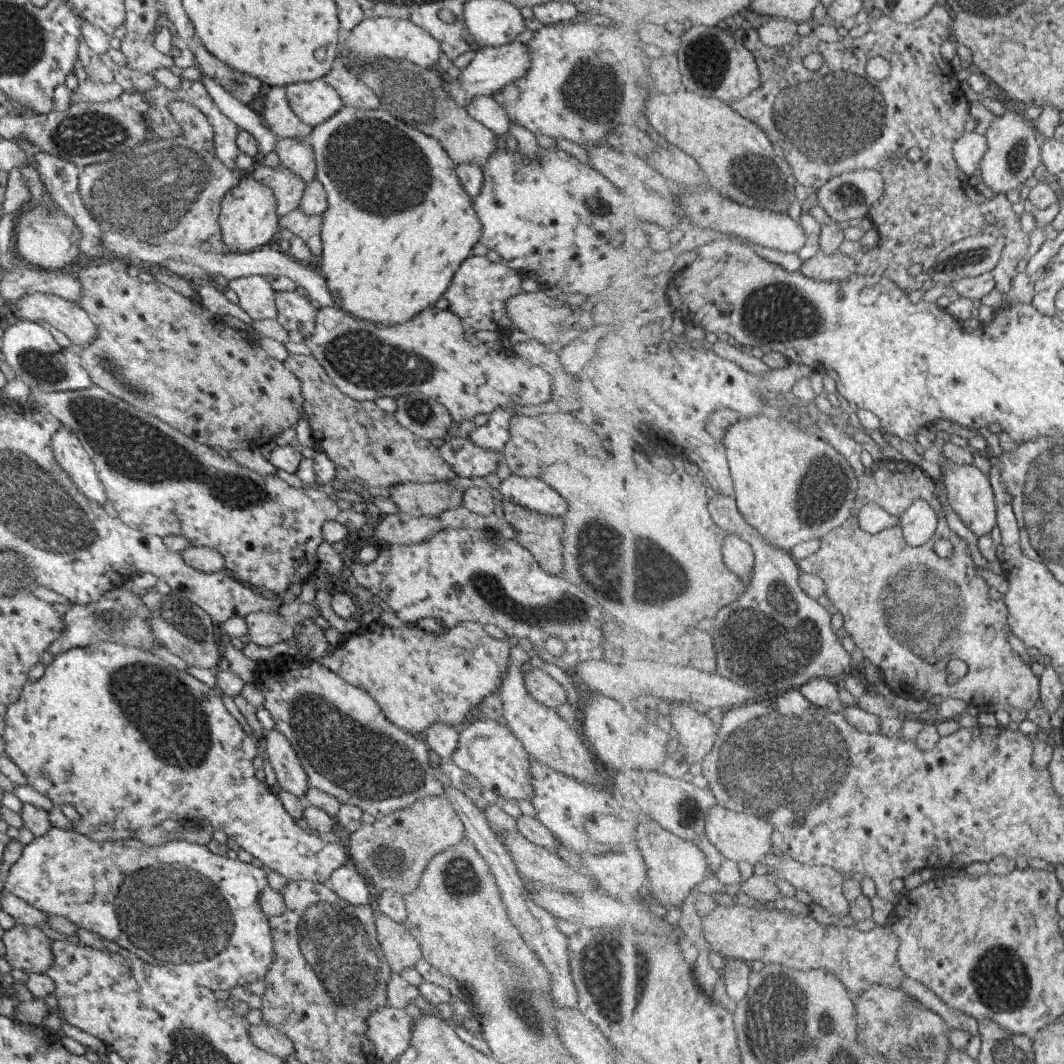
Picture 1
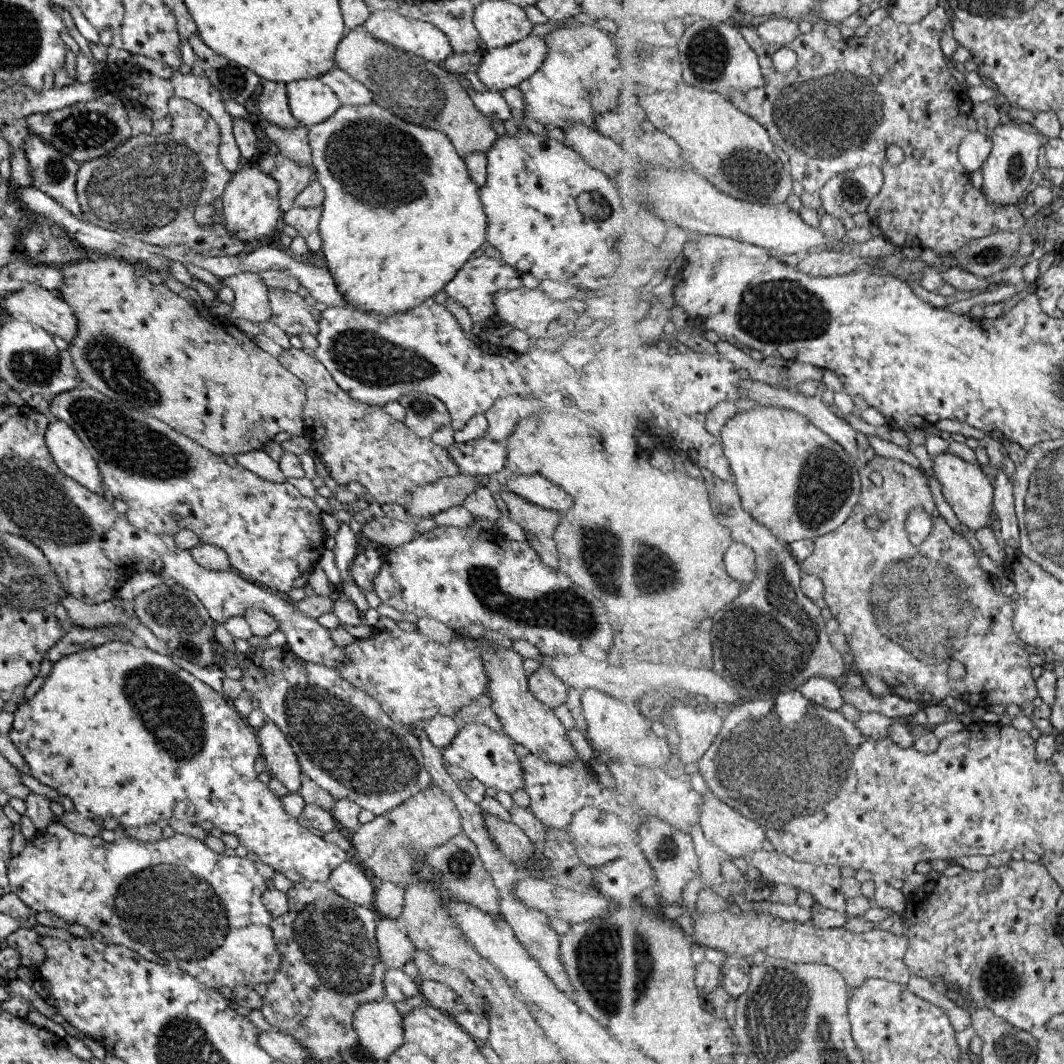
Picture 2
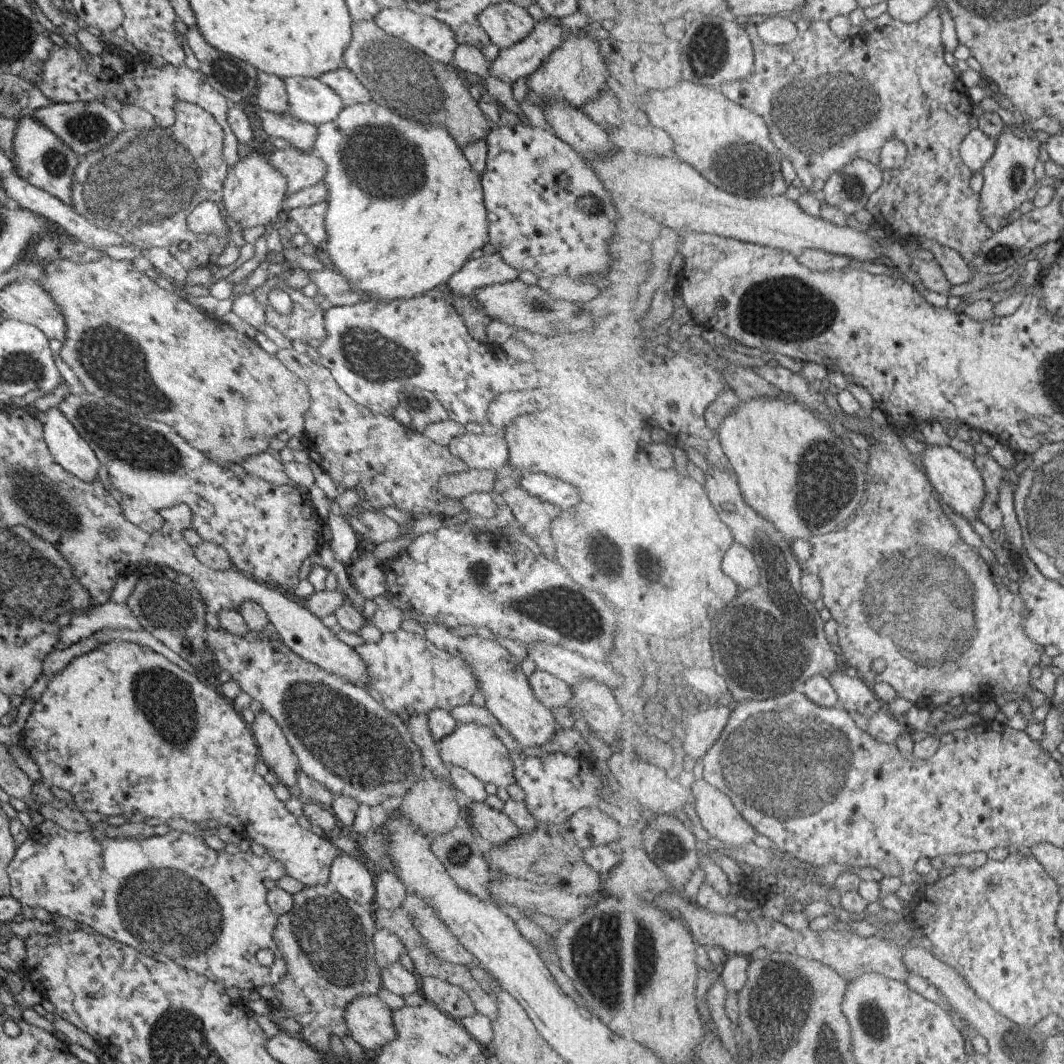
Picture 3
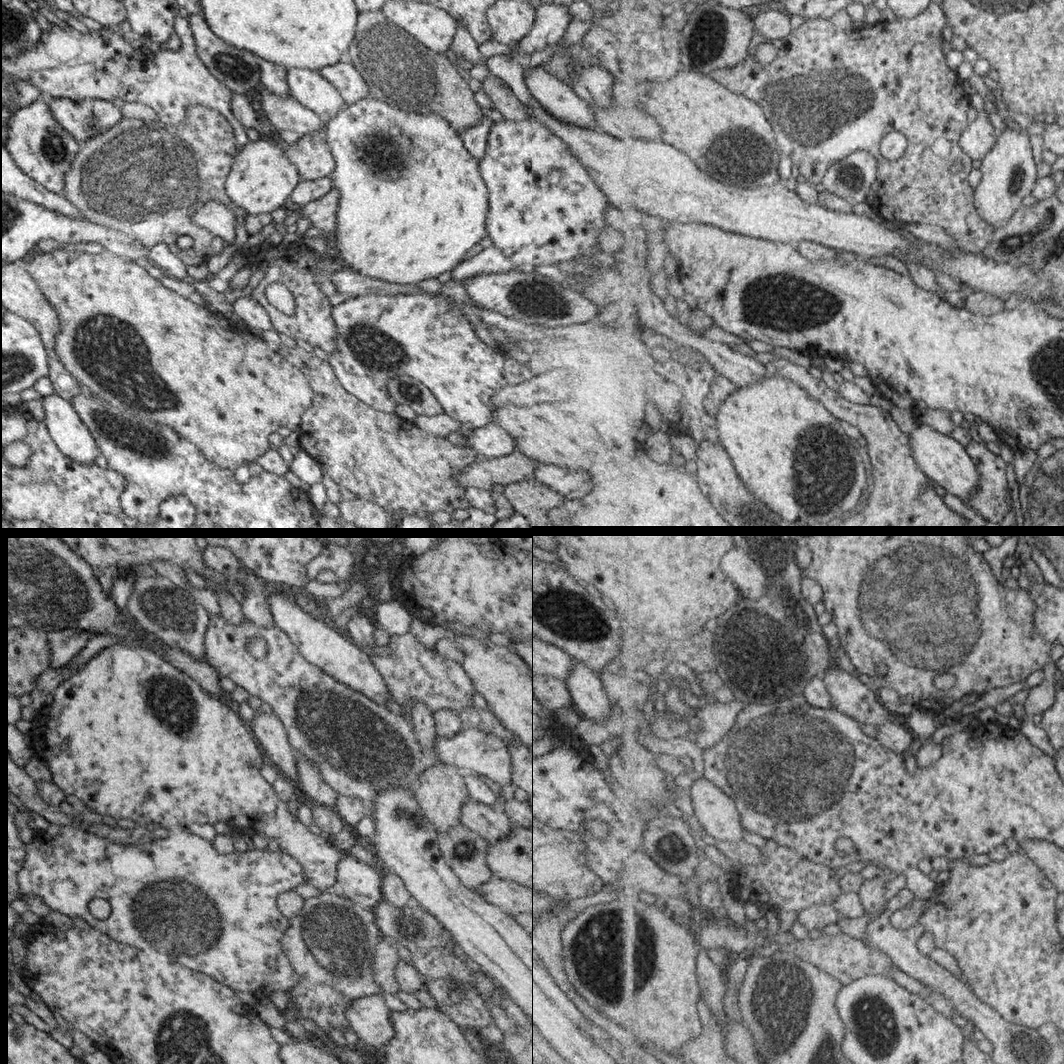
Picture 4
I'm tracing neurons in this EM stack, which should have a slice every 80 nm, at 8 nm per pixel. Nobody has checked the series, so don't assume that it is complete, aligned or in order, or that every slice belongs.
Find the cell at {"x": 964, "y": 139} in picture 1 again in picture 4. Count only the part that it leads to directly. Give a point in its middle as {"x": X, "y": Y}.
{"x": 981, "y": 137}

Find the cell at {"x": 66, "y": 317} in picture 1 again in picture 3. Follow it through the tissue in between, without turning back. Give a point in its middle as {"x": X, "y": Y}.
{"x": 23, "y": 299}

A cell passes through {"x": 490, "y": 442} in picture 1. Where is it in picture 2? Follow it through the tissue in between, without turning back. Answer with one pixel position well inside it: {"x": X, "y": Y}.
{"x": 502, "y": 416}

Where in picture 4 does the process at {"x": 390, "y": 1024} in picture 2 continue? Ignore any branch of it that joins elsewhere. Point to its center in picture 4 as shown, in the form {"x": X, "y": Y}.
{"x": 369, "y": 1016}

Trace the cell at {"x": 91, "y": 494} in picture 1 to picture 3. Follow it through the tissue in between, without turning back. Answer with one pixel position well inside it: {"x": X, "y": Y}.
{"x": 71, "y": 452}

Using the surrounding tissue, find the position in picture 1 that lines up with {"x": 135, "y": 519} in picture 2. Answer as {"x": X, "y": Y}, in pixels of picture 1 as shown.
{"x": 135, "y": 519}

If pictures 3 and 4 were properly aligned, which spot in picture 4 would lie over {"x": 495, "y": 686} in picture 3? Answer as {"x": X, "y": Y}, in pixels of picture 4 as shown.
{"x": 503, "y": 691}

